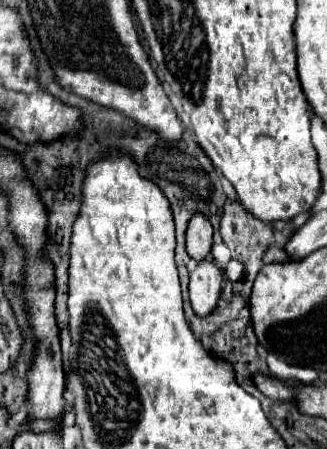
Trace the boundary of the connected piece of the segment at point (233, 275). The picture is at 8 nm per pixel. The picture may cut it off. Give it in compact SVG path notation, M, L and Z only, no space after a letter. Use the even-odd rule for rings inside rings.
M233 259L229 261L229 265L226 266L224 271L225 276L222 281L222 290L225 288L228 282L235 283L235 281L239 281L241 277L243 277L243 263L239 263L239 261ZM229 265L231 265L231 269L229 269Z

